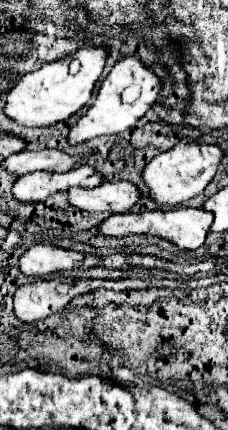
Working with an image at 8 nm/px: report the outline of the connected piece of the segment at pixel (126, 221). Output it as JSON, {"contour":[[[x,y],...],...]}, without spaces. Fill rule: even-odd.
{"contour":[[[174,208],[166,212],[156,210],[156,212],[140,212],[140,214],[134,214],[134,212],[112,214],[96,228],[96,232],[106,238],[122,238],[130,234],[152,234],[172,242],[182,250],[196,250],[204,244],[210,226],[212,226],[212,212],[204,212],[202,208]]]}

